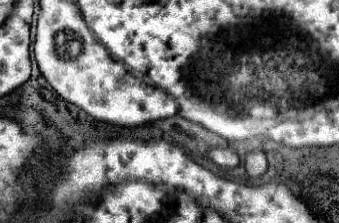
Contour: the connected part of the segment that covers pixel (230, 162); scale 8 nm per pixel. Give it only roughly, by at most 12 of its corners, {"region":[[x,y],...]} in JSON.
{"region":[[210,148],[214,164],[234,168],[238,154],[232,148]]}

